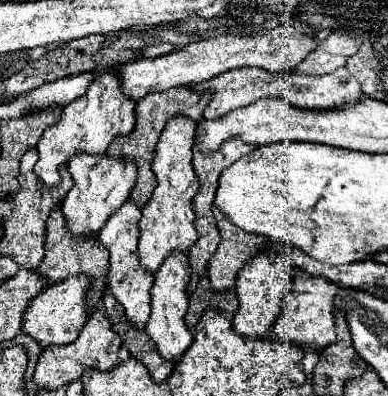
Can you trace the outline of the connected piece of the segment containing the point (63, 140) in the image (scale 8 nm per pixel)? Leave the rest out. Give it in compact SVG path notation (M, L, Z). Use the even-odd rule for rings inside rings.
M103 70L99 78L93 82L91 90L87 94L71 104L67 104L61 112L61 118L55 126L49 126L39 144L37 144L37 154L39 160L33 168L33 172L41 178L41 182L47 188L53 188L59 184L59 168L71 160L71 156L79 152L87 152L91 156L103 156L109 148L109 144L119 138L131 134L135 128L135 102L127 102L123 94L119 94L119 82L115 82L115 74L111 70Z

